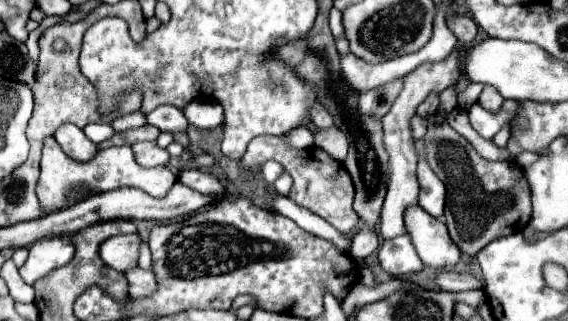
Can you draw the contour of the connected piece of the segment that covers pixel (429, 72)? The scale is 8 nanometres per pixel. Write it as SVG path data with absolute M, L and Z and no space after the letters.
M454 16L452 20L448 20L450 28L462 28L458 36L458 48L442 62L434 62L434 64L422 64L418 66L414 72L410 72L404 78L404 90L400 92L400 96L396 98L392 110L382 118L382 128L384 128L384 148L388 152L388 160L390 160L390 172L388 172L388 192L386 192L386 200L382 206L382 214L380 214L380 232L384 238L394 238L400 234L406 234L404 228L404 210L408 204L414 204L418 200L418 180L416 180L416 164L418 164L418 156L416 156L416 146L414 146L414 136L412 136L412 126L410 120L416 114L416 108L426 100L426 96L434 90L434 92L442 92L448 86L454 86L456 80L460 78L460 48L468 46L468 42L474 40L478 26L470 16Z

